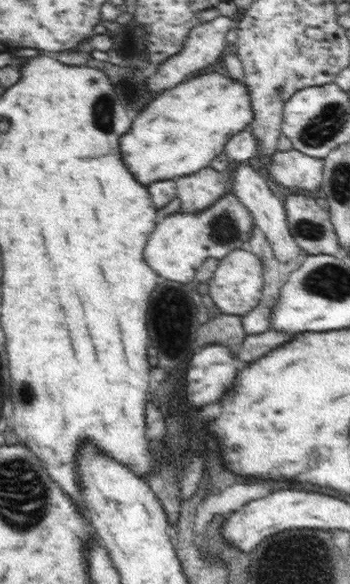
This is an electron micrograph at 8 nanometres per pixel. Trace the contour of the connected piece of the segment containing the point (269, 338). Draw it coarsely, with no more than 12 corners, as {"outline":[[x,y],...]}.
{"outline":[[270,329],[247,335],[233,354],[254,361],[291,339]]}

